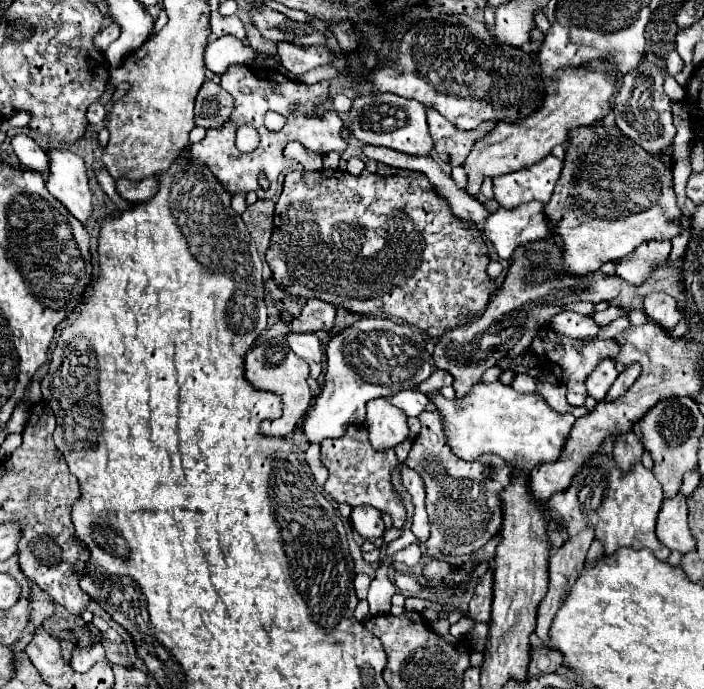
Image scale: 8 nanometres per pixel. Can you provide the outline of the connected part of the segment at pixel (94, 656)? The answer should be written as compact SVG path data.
M96 642L92 648L88 650L72 650L72 660L70 660L70 666L78 672L86 672L90 670L96 662L100 662L104 658L104 648L100 642Z

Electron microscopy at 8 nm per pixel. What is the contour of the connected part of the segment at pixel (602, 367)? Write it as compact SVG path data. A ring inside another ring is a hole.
M610 358L608 360L602 360L594 368L594 372L586 378L588 396L592 396L596 402L604 400L616 378L618 378L618 370L614 368L614 360L610 360Z

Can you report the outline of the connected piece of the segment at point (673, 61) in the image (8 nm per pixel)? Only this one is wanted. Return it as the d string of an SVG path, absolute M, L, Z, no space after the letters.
M672 48L672 50L668 52L668 56L666 56L666 70L668 70L670 76L674 76L680 68L682 68L682 60L680 60L676 48Z

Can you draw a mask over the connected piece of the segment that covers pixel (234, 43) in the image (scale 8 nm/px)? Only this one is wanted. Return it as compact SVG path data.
M222 36L210 40L204 52L206 68L214 74L224 74L230 64L250 64L254 58L254 50L246 48L236 36Z

